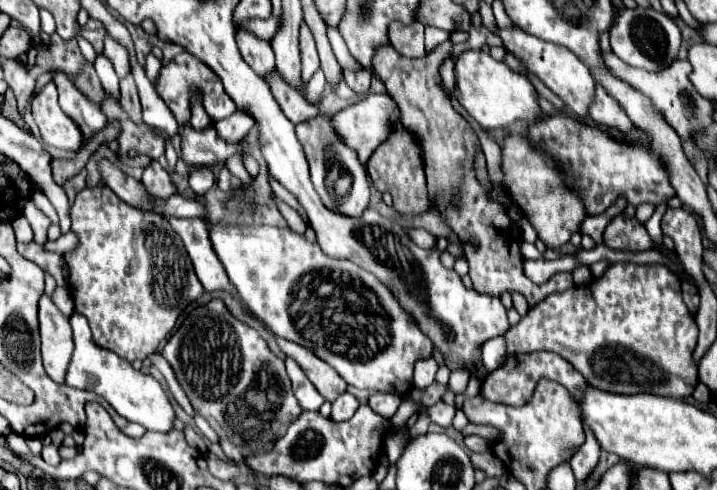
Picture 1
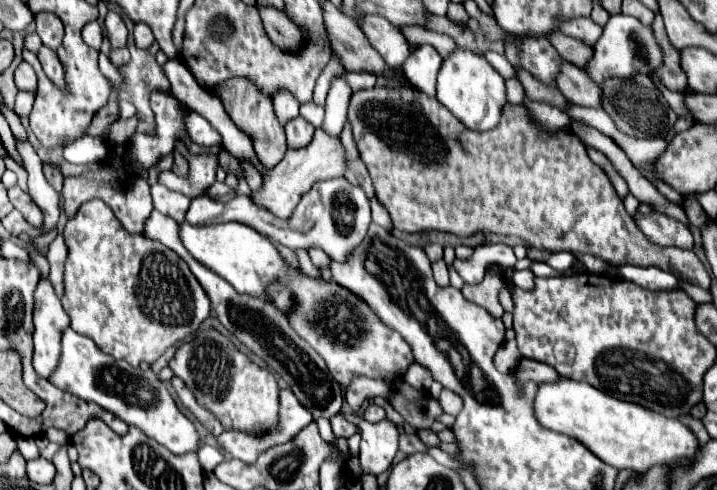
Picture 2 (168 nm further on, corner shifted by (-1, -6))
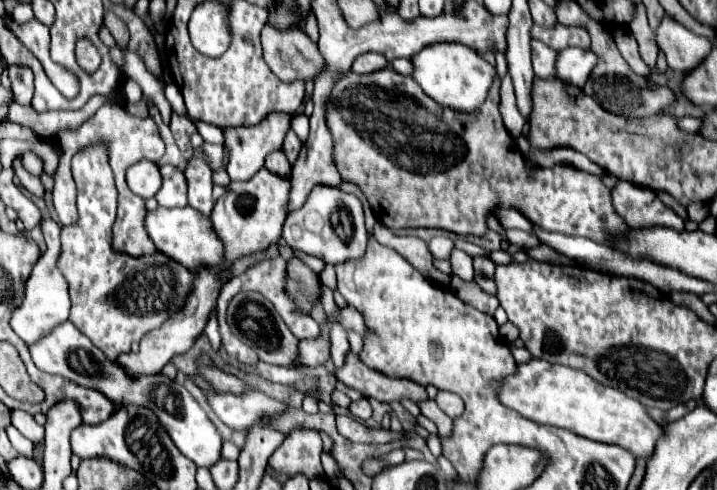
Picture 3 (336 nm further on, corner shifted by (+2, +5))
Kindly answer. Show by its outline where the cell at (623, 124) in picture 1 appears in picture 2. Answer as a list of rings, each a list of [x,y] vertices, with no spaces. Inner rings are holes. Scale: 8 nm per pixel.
[[[563,62],[557,74],[557,88],[577,106],[601,108],[601,88],[585,76],[585,70]]]

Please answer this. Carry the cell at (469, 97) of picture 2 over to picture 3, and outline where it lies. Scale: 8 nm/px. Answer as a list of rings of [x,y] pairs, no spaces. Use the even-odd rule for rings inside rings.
[[[434,43],[424,47],[418,55],[412,57],[414,63],[414,81],[442,107],[450,107],[462,113],[478,111],[478,105],[486,99],[490,85],[494,83],[496,69],[484,57],[474,53],[474,49],[466,49],[466,45],[458,43]]]

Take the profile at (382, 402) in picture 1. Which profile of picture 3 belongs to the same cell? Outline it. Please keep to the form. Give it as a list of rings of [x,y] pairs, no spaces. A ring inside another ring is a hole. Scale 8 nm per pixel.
[[[362,397],[360,401],[350,403],[348,409],[352,411],[352,415],[354,415],[356,419],[370,419],[370,417],[372,417],[372,407],[370,407],[370,403],[368,403],[366,397]]]

